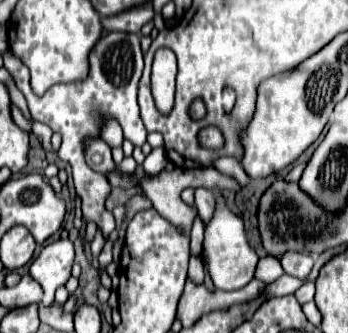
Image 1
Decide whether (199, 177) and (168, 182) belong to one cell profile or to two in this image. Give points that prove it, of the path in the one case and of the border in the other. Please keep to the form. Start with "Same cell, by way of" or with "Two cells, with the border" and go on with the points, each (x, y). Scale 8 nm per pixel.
Same cell, by way of (184, 179)

